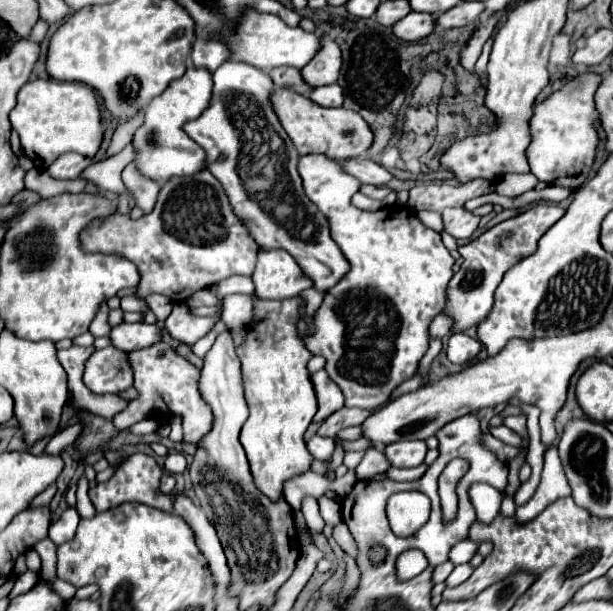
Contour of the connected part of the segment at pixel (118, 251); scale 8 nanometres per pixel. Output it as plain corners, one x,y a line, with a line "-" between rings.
201,171
199,175
191,175
187,179
171,179
171,183
163,183
159,191
159,199
151,215
145,215
133,221
127,215
113,213
107,217
93,219
79,235
81,249
103,253
103,255
119,255
137,265
141,281
137,285
137,299
147,301
149,295
159,293
167,295
173,303
183,303
187,297
199,289
207,289
213,283
229,279
233,275
251,277
257,261
257,243
251,239
245,223
233,213
229,197
225,195
219,181
209,173

